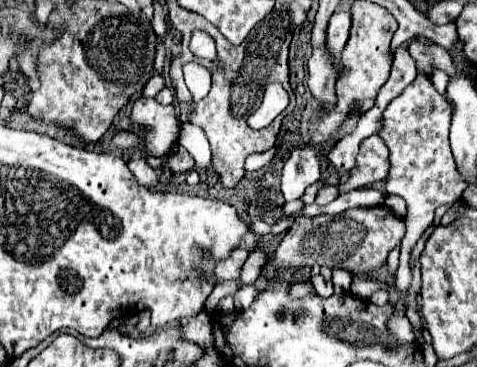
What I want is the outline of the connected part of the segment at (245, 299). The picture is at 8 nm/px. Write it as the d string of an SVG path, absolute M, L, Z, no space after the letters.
M239 289L234 295L234 306L237 312L244 312L254 301L257 289Z

